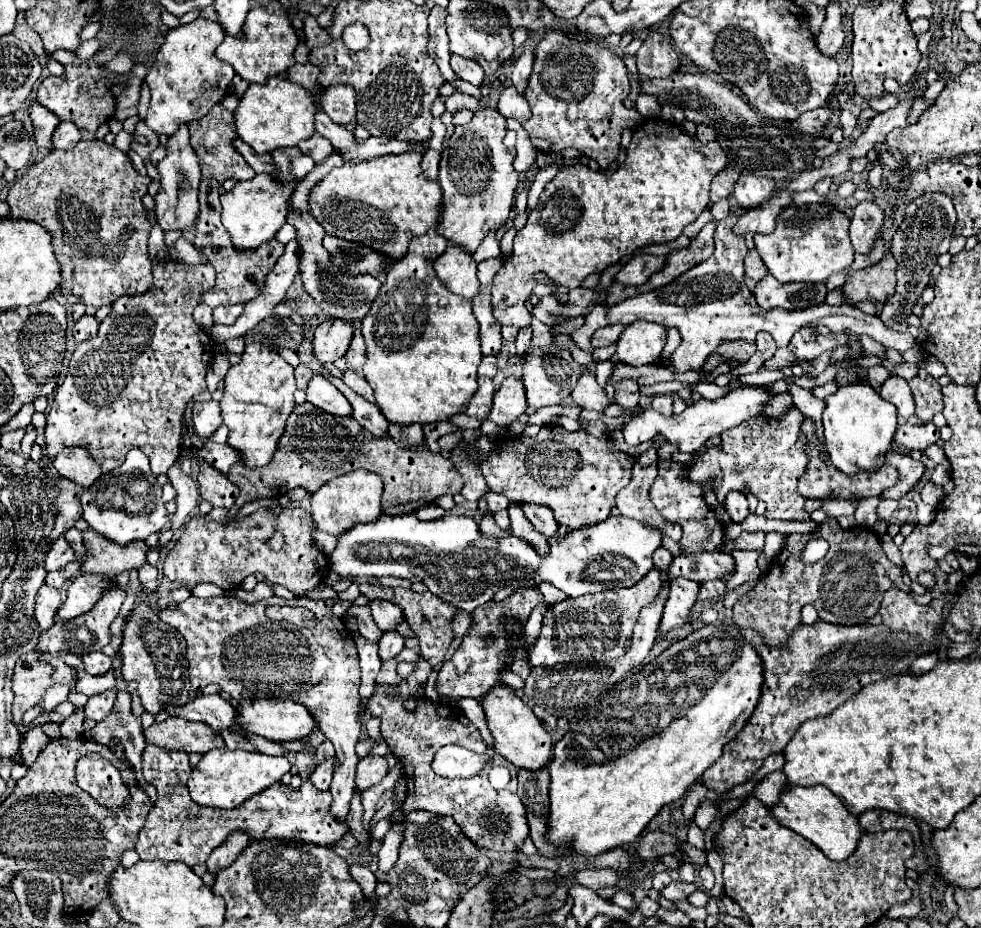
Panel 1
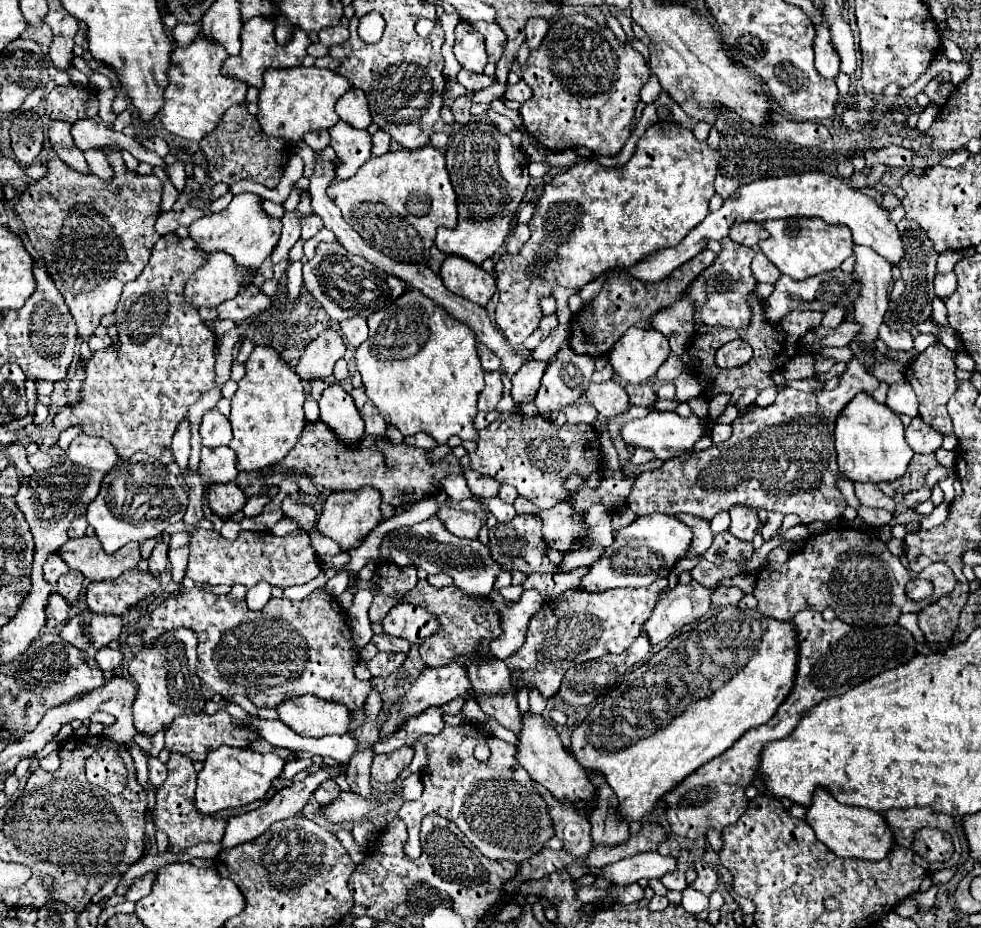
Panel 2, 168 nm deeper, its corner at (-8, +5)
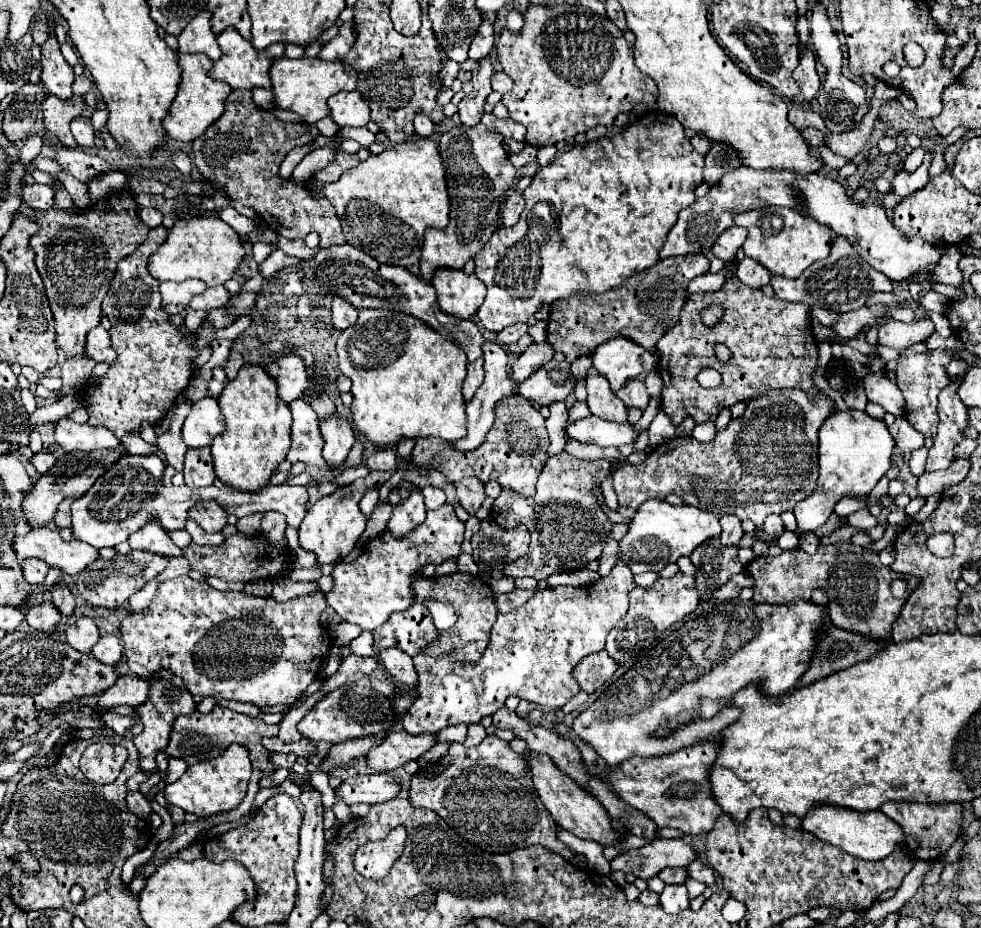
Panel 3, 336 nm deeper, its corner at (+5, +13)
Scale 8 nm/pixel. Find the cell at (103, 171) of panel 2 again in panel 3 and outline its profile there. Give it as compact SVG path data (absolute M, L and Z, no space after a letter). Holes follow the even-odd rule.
M47 94L41 102L43 110L43 122L45 128L55 134L65 146L77 148L78 144L69 130L69 122L77 118L85 108L85 100L81 96L71 96L67 100L61 100L53 94Z

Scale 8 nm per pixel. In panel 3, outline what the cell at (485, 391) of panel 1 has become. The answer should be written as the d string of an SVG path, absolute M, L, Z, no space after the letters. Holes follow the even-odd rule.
M483 358L469 362L467 366L467 378L463 382L463 398L469 402L475 396L475 390L483 384Z

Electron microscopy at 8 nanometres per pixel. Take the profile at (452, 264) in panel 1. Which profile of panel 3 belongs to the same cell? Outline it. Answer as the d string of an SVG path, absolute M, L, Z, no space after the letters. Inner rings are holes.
M439 268L439 270L435 270L431 284L437 290L441 310L447 314L453 314L457 318L467 318L467 320L473 318L473 314L479 310L479 306L483 304L483 298L485 298L485 284L475 274L465 274L463 270Z

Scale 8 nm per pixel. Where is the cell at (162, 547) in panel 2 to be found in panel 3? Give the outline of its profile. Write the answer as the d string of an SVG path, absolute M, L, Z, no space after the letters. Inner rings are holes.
M147 522L147 526L143 526L135 534L131 534L129 546L133 550L145 550L145 552L153 552L159 556L169 556L169 558L181 556L181 548L177 548L171 542L167 532L157 522Z

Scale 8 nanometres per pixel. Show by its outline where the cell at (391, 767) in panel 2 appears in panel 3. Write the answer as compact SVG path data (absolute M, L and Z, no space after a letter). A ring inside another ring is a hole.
M393 730L385 736L385 740L369 750L365 762L375 772L389 772L403 766L409 760L417 760L435 744L433 734L403 734L403 730Z

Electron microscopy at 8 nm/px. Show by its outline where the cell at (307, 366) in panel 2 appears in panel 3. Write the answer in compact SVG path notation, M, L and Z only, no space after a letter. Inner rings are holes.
M295 352L279 356L273 364L267 366L267 372L277 378L279 398L283 398L283 402L301 398L301 394L309 386L309 368L305 366L303 356Z

